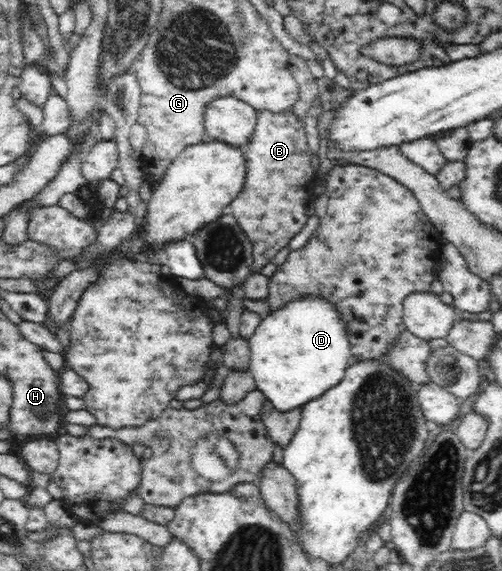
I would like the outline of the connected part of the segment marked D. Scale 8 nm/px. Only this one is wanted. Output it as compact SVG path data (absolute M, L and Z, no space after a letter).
M322 293L292 298L279 308L270 310L262 316L258 327L249 337L249 370L260 394L264 399L270 399L279 411L303 407L306 403L321 397L327 389L341 383L351 367L350 357L353 355L349 337L346 320L342 318L338 304L328 300Z

